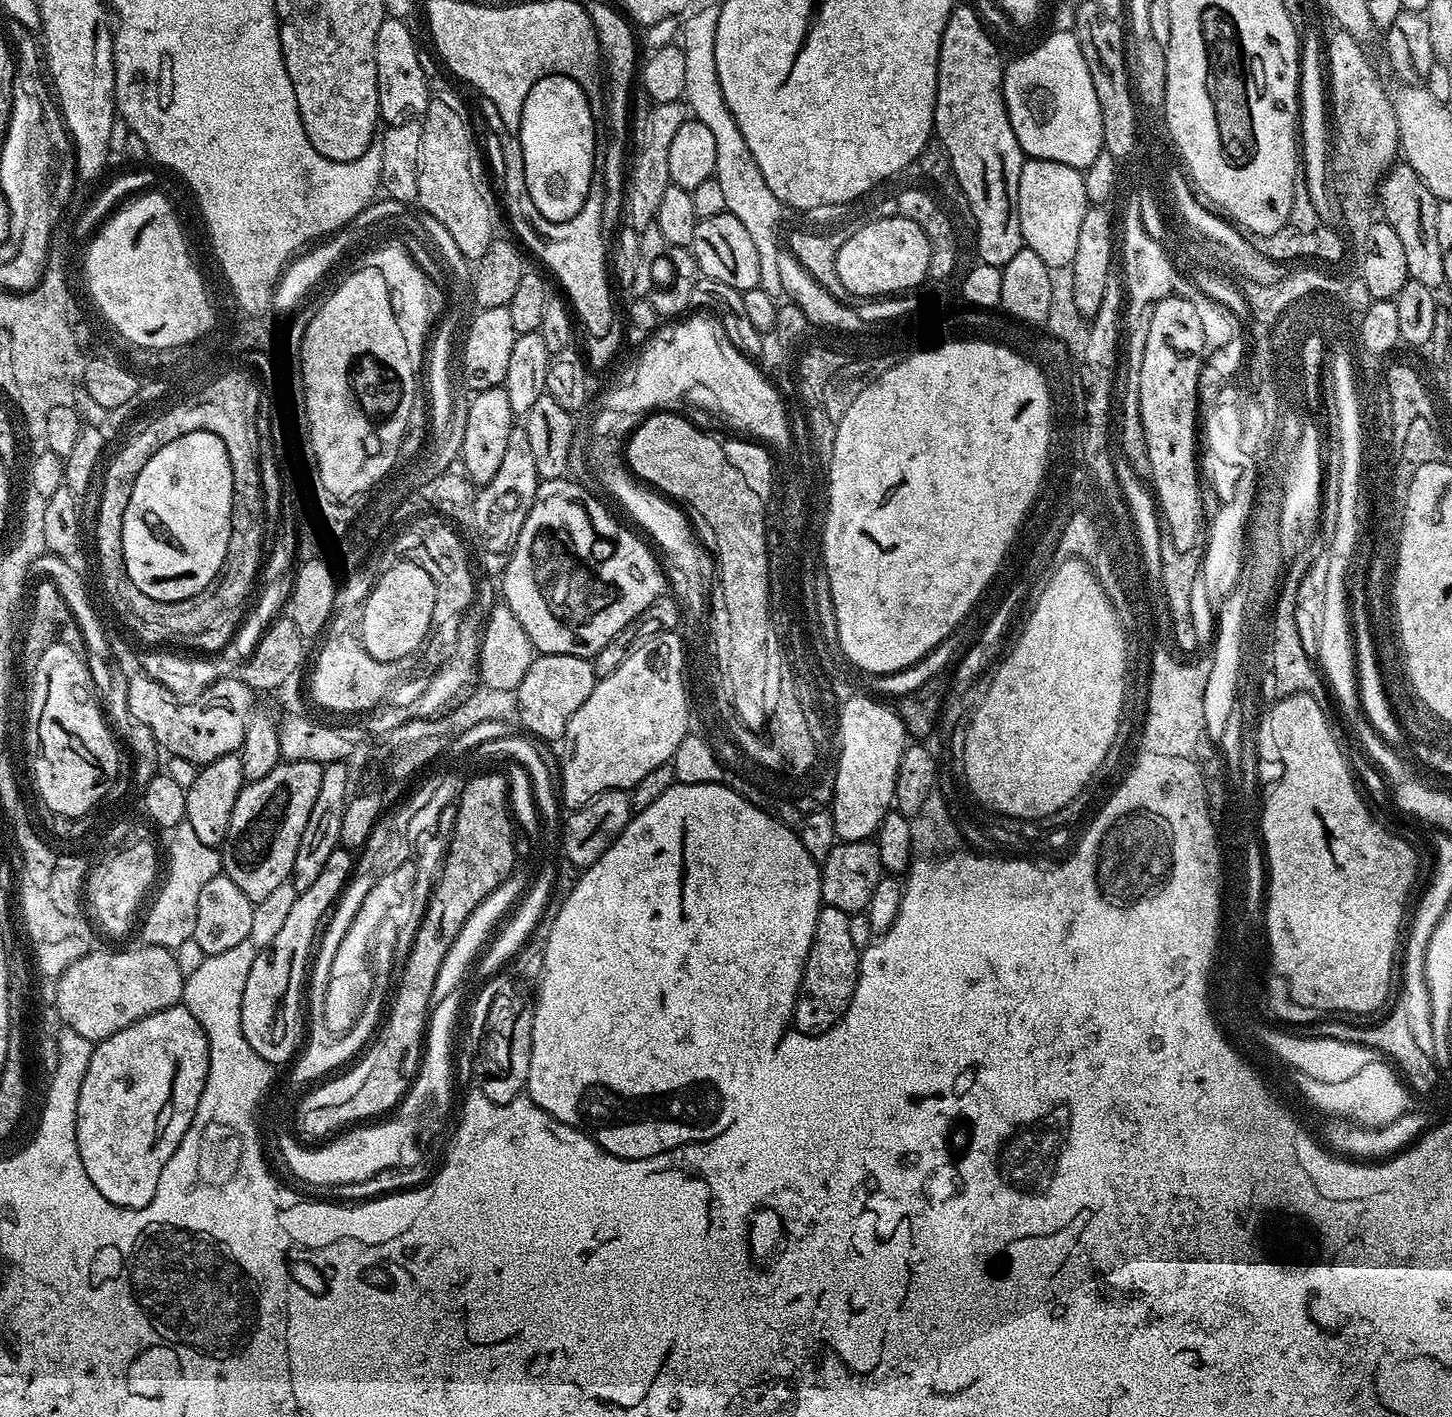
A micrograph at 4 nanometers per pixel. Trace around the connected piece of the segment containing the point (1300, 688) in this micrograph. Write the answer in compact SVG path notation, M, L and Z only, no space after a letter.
M1311 551L1302 552L1288 562L1282 572L1278 615L1276 615L1273 629L1272 684L1274 688L1277 688L1277 693L1280 696L1293 696L1295 692L1301 692L1302 694L1310 694L1310 698L1314 698L1314 702L1327 705L1330 700L1329 689L1326 687L1325 679L1318 671L1313 657L1308 656L1306 650L1302 650L1298 626L1294 622L1294 606L1298 598L1298 582L1302 578L1302 574L1306 574L1312 557L1313 553Z

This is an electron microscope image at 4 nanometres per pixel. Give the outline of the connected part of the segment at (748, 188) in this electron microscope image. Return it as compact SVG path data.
M716 6L700 8L685 24L683 21L682 47L686 54L686 86L683 99L691 115L714 134L714 143L718 146L715 177L722 186L727 211L734 214L734 218L738 218L742 226L746 226L754 247L758 249L759 287L775 301L780 302L786 296L782 281L778 278L776 257L782 249L779 243L776 244L776 223L780 220L782 205L778 198L774 198L774 190L766 186L766 178L762 178L762 170L758 170L758 162L754 162L754 154L750 154L750 146L746 146L746 138L742 138L742 130L738 130L738 122L734 122L732 112L726 106L722 86L718 82L718 66L714 62L714 38L718 34L719 13L719 7Z

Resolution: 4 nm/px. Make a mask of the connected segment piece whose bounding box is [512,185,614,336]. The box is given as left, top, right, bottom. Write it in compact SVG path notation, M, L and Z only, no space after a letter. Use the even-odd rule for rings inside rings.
M591 185L586 202L574 220L554 222L535 218L516 220L512 224L513 230L520 235L519 243L525 249L528 247L556 275L555 283L562 289L579 327L581 324L589 336L606 334L614 325L612 292L608 289L610 258L603 254L601 249L604 245L600 243L600 206L601 189L598 185Z

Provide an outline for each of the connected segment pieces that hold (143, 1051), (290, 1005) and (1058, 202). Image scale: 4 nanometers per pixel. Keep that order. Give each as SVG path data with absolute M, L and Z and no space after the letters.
M183 1006L150 1014L93 1047L78 1094L76 1141L82 1166L86 1166L86 1178L94 1182L106 1202L119 1208L144 1208L152 1201L158 1178L162 1178L162 1166L178 1150L198 1110L207 1077L208 1039L198 1018Z
M338 846L334 854L326 858L322 874L318 874L318 879L305 892L296 893L296 901L284 921L282 930L274 937L274 942L270 942L270 946L257 951L254 966L250 966L250 974L246 974L240 1011L242 1034L246 1034L246 1042L250 1042L250 1046L254 1046L261 1058L270 1064L289 1063L297 1051L296 1035L300 1032L300 1004L302 1008L306 969L309 967L318 933L330 909L339 901L353 875L352 856L353 853L349 849Z
M1025 159L1018 182L1016 205L1025 245L1032 248L1049 268L1071 265L1082 218L1090 207L1084 172L1057 160Z

